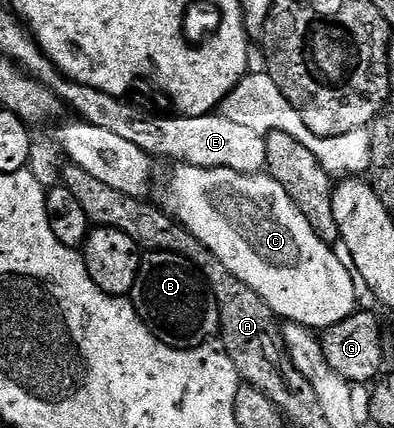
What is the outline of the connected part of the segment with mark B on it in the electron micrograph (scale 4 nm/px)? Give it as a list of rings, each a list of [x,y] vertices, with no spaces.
[[[145,252],[140,259],[138,279],[130,300],[144,326],[171,349],[197,349],[199,345],[209,344],[219,334],[220,316],[216,301],[192,262],[185,261],[177,253]]]

